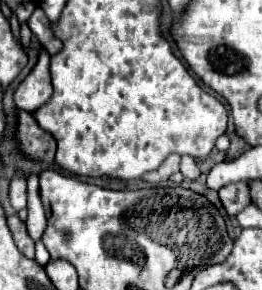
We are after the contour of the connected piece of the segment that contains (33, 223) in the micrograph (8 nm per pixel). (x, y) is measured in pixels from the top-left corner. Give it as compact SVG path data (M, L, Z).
M29 174L27 176L27 198L29 198L29 216L27 216L27 230L29 230L29 236L39 242L43 238L43 232L45 232L45 226L47 226L47 220L45 220L45 212L43 212L43 206L41 206L41 200L39 200L39 182L37 182L37 174Z

